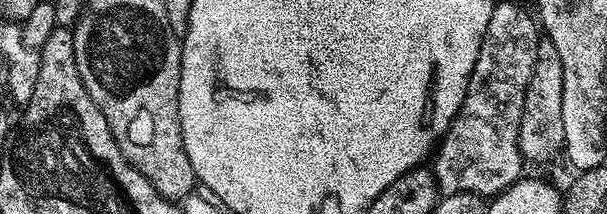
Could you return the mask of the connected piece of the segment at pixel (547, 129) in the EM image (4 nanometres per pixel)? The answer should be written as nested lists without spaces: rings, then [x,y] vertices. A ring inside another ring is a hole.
[[[546,37],[533,47],[533,77],[525,89],[525,105],[519,126],[519,151],[528,164],[543,163],[563,151],[565,125],[561,121],[561,89],[565,89],[565,73],[561,73],[561,56]]]

